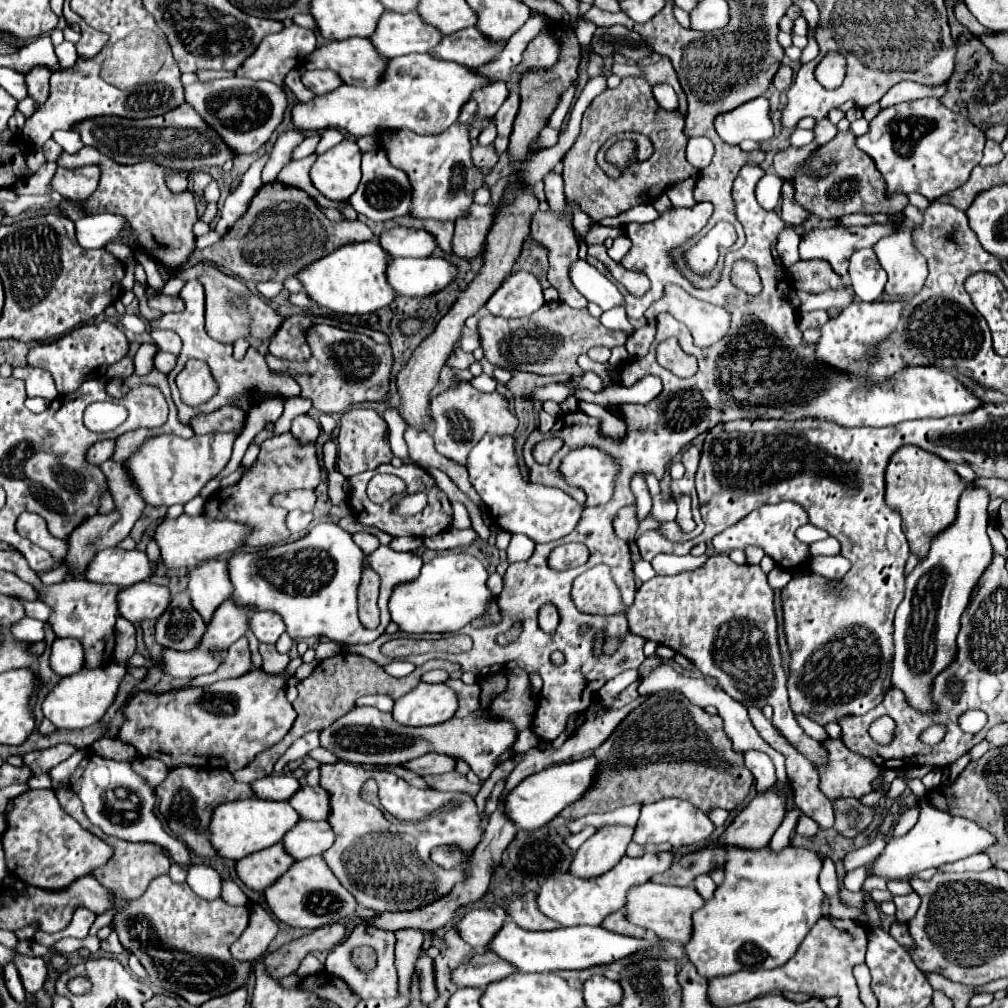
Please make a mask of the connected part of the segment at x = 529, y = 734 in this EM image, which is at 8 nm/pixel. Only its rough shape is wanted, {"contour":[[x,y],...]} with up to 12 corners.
{"contour":[[532,729],[520,733],[514,753],[524,753],[538,747],[540,739],[536,739]]}

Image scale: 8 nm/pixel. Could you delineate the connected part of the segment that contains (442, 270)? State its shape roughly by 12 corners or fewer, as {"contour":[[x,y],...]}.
{"contour":[[442,257],[390,259],[398,295],[442,291],[456,269]]}

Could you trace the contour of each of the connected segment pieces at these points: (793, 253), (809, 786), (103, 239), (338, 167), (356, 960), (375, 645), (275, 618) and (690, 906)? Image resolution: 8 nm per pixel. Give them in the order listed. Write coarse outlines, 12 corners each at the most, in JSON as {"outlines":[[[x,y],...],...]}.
{"outlines":[[[786,225],[778,233],[776,251],[784,267],[792,267],[798,257],[800,237]],[[760,709],[750,719],[760,736],[784,755],[794,803],[830,829],[834,809],[818,787],[818,771],[774,729]],[[111,213],[76,221],[82,247],[104,247],[130,233]],[[354,139],[318,155],[314,187],[346,201],[360,183],[362,151]],[[354,947],[352,963],[362,971],[376,967],[372,947]],[[380,635],[368,645],[348,645],[348,653],[368,657],[382,663],[380,647],[388,641],[388,635]],[[256,611],[250,629],[260,643],[276,643],[286,631],[280,615]],[[632,887],[630,923],[684,945],[704,899],[692,887]]]}

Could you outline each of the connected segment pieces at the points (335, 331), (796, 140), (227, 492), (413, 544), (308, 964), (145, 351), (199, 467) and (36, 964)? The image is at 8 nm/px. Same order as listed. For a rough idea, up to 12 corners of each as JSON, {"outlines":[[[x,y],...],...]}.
{"outlines":[[[312,325],[306,361],[266,353],[322,413],[386,401],[388,343]],[[796,129],[790,137],[794,147],[808,145],[812,131]],[[316,441],[260,445],[242,479],[208,497],[210,519],[248,523],[246,547],[290,537],[276,493],[316,489]],[[398,537],[389,546],[395,551],[413,551],[423,546],[419,537]],[[306,955],[298,967],[298,975],[312,975],[322,969],[314,955]],[[142,343],[134,365],[134,373],[148,373],[152,369],[156,345]],[[238,433],[146,439],[126,461],[146,505],[194,499]],[[14,955],[24,989],[42,989],[48,971],[42,957]]]}

